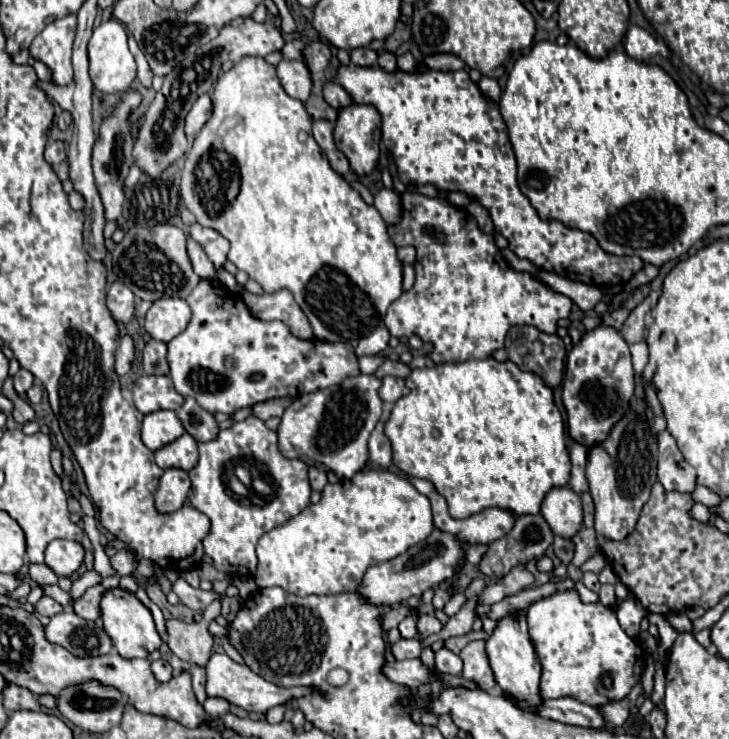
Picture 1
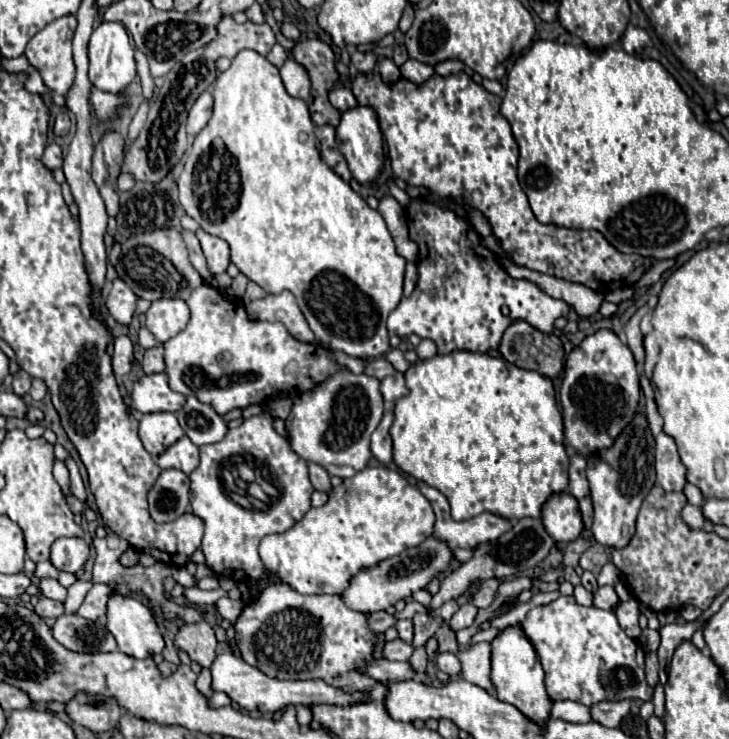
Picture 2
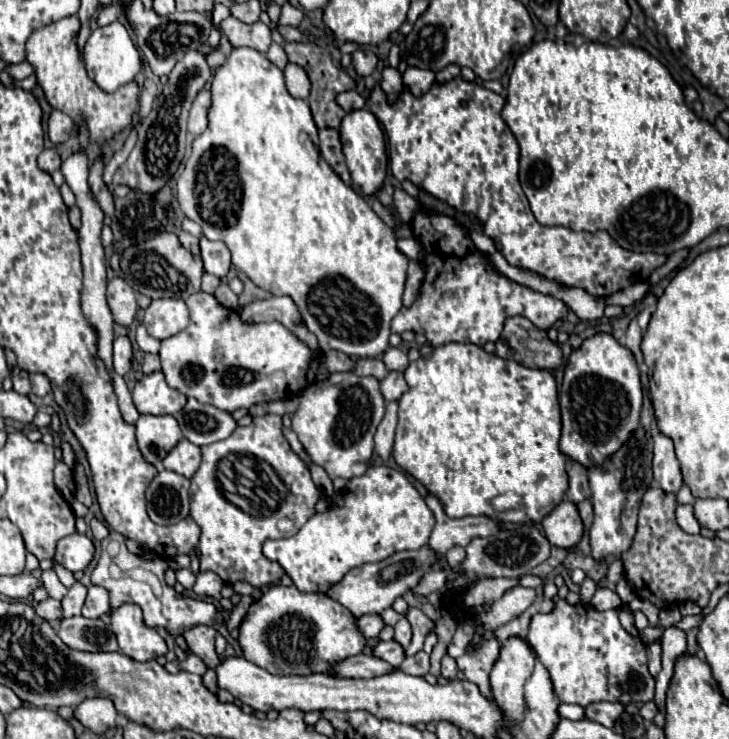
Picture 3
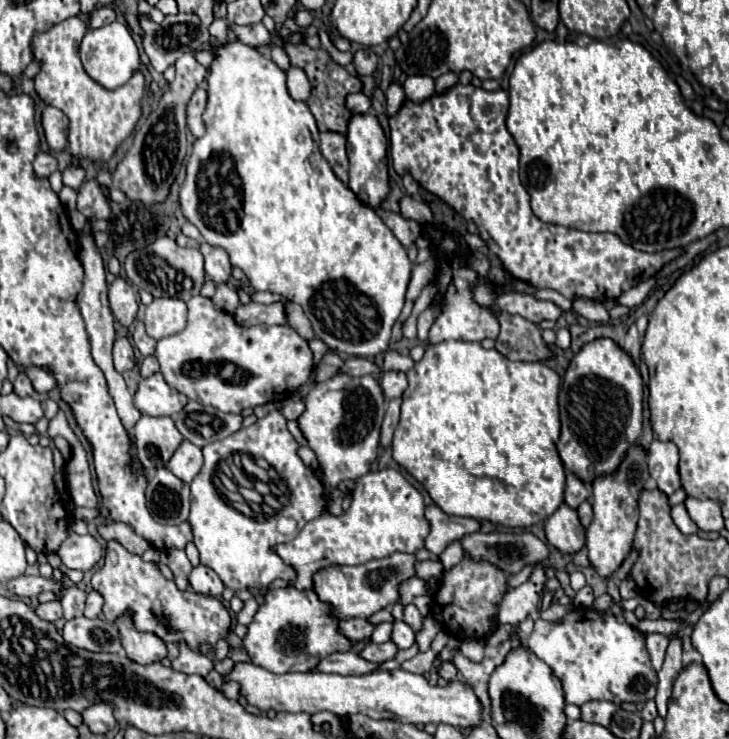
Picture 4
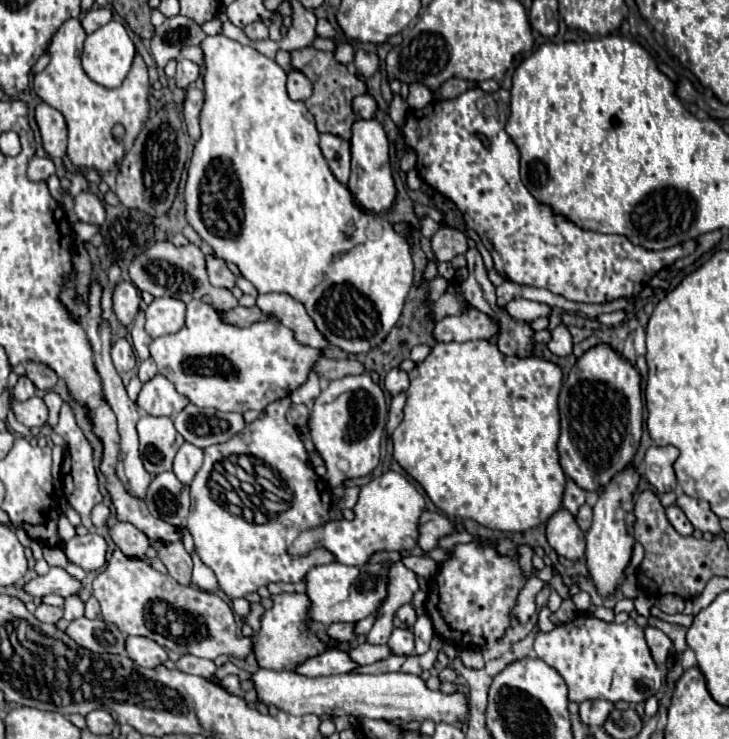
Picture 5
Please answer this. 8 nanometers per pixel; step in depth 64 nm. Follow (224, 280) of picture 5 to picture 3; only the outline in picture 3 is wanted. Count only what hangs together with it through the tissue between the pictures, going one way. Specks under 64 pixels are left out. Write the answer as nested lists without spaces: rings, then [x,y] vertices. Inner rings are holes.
[[[200,236],[200,250],[202,250],[204,270],[208,274],[224,278],[230,270],[230,252],[228,252],[226,244],[220,240],[212,242],[206,236]]]

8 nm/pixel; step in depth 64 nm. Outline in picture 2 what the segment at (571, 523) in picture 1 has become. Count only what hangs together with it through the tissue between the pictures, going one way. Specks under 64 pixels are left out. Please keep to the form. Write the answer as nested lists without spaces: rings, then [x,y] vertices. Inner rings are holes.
[[[568,492],[552,494],[546,500],[542,508],[542,520],[546,532],[554,538],[554,542],[562,542],[562,544],[576,540],[584,530],[578,500]]]

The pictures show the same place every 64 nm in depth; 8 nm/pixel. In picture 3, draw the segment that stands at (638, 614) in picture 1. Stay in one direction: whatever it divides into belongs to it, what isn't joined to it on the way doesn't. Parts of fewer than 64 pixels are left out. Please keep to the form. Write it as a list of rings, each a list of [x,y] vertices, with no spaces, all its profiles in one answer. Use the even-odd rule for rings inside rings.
[[[628,604],[618,610],[618,616],[620,616],[620,624],[622,624],[632,636],[638,636],[638,628],[634,626],[634,612],[628,608]]]

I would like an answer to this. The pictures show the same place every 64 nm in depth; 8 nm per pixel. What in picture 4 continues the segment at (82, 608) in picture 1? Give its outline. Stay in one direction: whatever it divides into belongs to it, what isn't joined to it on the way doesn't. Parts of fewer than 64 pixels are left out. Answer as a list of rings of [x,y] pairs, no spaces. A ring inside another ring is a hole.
[[[96,590],[88,592],[84,616],[86,616],[86,618],[98,618],[98,616],[102,614],[102,606],[104,606],[104,598],[100,596],[100,592],[96,592]]]

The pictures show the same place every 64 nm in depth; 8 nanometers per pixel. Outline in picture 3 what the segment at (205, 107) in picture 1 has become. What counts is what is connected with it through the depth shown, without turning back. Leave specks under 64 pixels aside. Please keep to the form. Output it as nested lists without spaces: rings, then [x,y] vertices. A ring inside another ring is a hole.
[[[204,88],[198,92],[192,108],[190,108],[190,116],[188,116],[188,132],[198,136],[206,130],[206,124],[208,124],[208,108],[212,104],[212,98],[210,98],[210,90]]]

